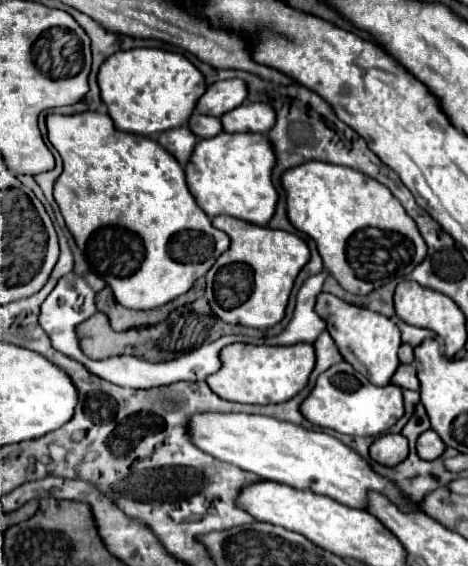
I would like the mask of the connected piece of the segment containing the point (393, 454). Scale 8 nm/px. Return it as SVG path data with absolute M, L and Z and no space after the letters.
M402 434L378 436L370 446L370 458L384 466L400 464L402 460L406 460L408 452L410 452L408 440Z

